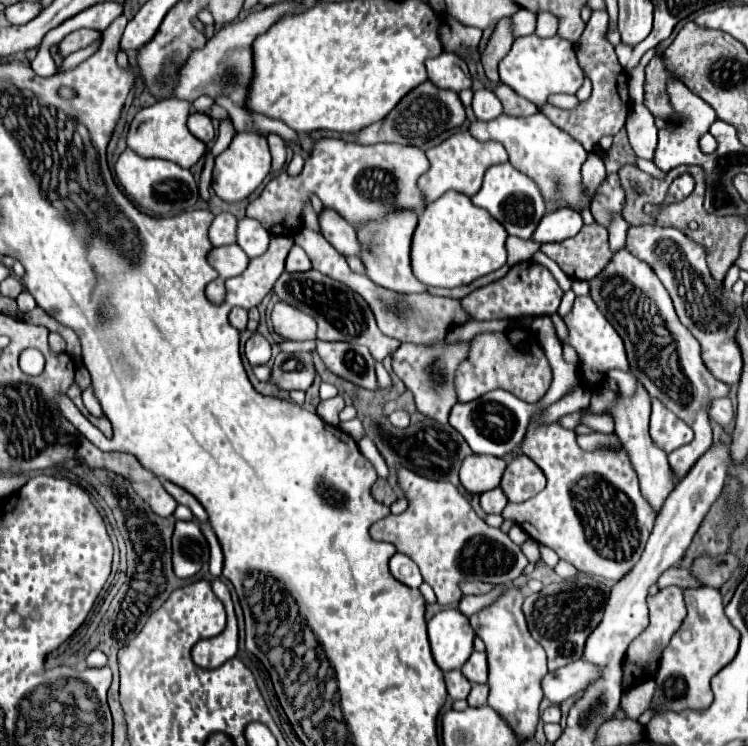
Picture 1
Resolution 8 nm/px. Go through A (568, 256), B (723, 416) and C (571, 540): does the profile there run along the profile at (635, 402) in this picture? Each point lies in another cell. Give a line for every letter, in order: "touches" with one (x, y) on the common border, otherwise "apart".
A: apart
B: apart
C: touches (638, 479)

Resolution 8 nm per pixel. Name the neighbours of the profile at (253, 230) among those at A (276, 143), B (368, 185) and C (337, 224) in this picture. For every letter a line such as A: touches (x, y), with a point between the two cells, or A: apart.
A: apart
B: touches (259, 223)
C: apart

